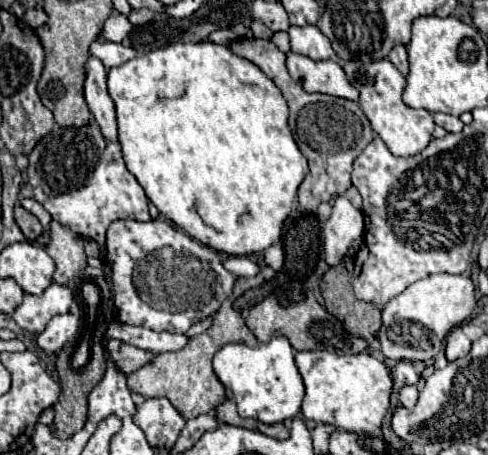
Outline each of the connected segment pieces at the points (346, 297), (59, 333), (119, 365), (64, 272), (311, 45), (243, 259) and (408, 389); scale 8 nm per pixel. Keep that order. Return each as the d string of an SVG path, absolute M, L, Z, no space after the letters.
M345 264L331 266L321 278L321 294L327 312L331 312L351 336L365 338L367 342L375 338L379 330L381 310L373 302L357 300L351 288L351 272Z
M73 312L55 316L47 328L37 336L39 348L43 348L47 354L53 354L63 348L63 344L76 336L79 328L79 318Z
M119 340L107 342L107 356L109 356L109 362L125 376L139 370L143 364L147 364L153 358L151 352L143 352L129 344L119 344Z
M53 222L51 238L45 244L45 252L55 262L53 280L57 284L67 284L81 268L87 266L87 256L83 250L83 238L75 236L67 226Z
M291 26L289 28L291 38L291 50L307 56L311 60L333 60L335 52L331 48L331 42L317 26Z
M229 256L229 258L223 262L223 266L225 266L231 274L235 274L235 276L245 276L245 278L251 278L251 276L255 276L255 274L259 272L259 264L257 264L253 258L249 258L249 256Z
M403 386L403 388L399 390L399 402L401 402L403 406L407 406L407 408L415 406L417 396L419 396L419 392L417 392L415 386Z

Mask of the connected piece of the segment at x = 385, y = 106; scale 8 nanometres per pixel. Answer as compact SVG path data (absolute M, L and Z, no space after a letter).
M381 58L375 62L349 60L343 64L343 70L349 82L361 92L359 106L369 118L373 130L381 136L381 140L395 156L415 156L429 144L435 128L433 116L425 110L415 110L403 104L401 94L405 88L405 76L391 64L389 58Z

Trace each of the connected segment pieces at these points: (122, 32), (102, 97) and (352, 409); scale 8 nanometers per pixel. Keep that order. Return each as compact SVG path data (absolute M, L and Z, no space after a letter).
M113 12L105 24L103 24L103 30L99 32L97 40L103 40L103 42L121 42L131 30L131 22L127 20L125 14L119 14L119 12Z
M89 56L85 62L85 74L85 100L89 110L103 136L107 136L107 140L117 140L117 116L115 104L107 92L107 68L95 56Z
M307 350L295 354L295 364L301 372L305 384L305 398L301 404L301 414L313 422L335 424L347 432L379 434L381 422L389 408L391 394L391 372L387 366L361 352L351 356L339 356L327 350Z

